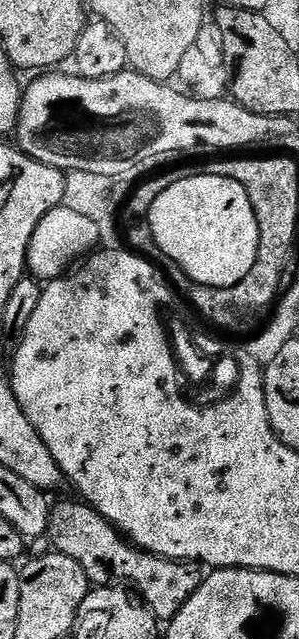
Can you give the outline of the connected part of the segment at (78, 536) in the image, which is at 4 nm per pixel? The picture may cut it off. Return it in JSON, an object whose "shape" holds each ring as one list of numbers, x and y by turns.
{"shape":[[73,500,54,503,50,507,47,540,53,543,50,544,52,551,67,554,67,558,79,562,90,585,128,586,144,601,158,621,173,620,175,614,183,610,183,602,187,602,187,598,199,590,203,579,202,569,193,562,168,560,136,548,117,531,110,520,105,520,88,504]]}

